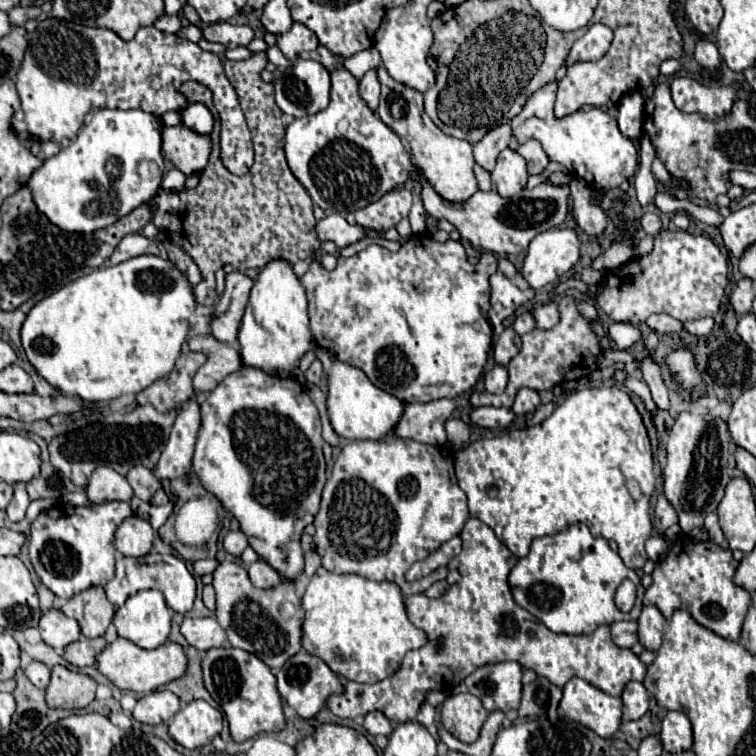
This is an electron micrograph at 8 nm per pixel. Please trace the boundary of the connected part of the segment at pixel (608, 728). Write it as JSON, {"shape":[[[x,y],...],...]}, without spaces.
{"shape":[[[573,677],[563,687],[559,707],[565,715],[589,729],[599,737],[611,737],[621,723],[621,697],[613,697],[593,687],[591,683]]]}

